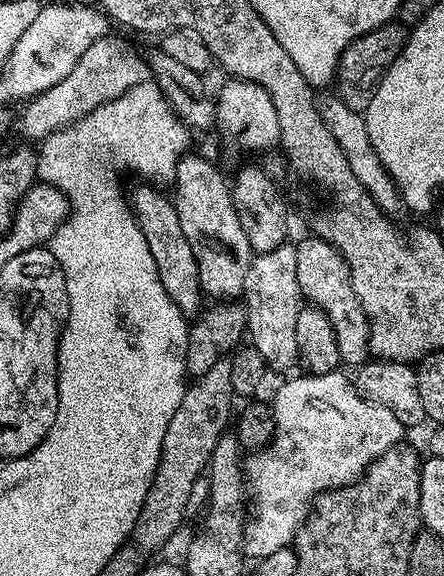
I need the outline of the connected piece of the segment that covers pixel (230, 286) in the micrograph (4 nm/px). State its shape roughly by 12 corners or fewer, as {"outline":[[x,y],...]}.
{"outline":[[179,160],[177,218],[204,293],[242,297],[253,253],[228,177]]}

